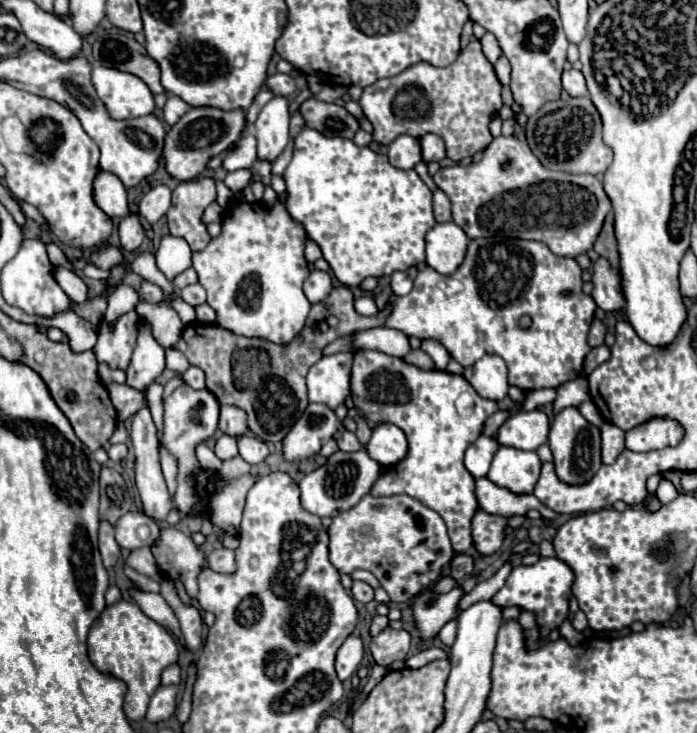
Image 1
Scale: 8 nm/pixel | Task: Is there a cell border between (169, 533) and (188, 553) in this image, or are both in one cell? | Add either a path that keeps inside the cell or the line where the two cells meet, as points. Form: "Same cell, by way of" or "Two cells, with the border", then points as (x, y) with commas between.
Same cell, by way of (176, 544)

